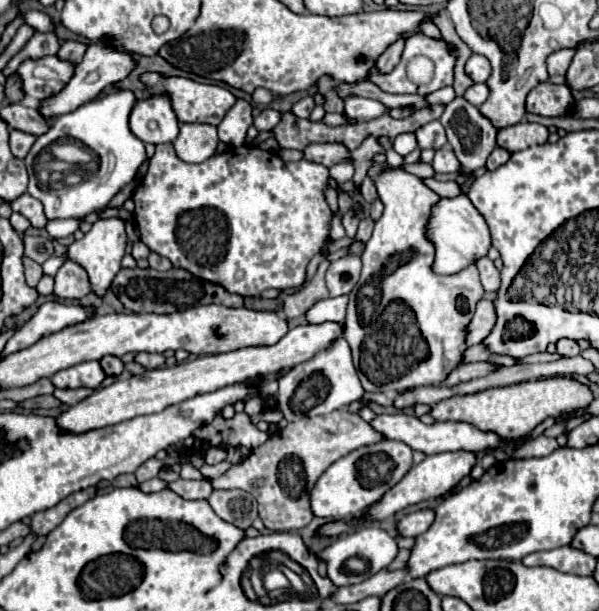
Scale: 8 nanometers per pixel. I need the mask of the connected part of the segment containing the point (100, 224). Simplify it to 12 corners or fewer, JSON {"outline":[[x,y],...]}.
{"outline":[[121,218],[97,220],[67,256],[105,296],[127,246]]}

